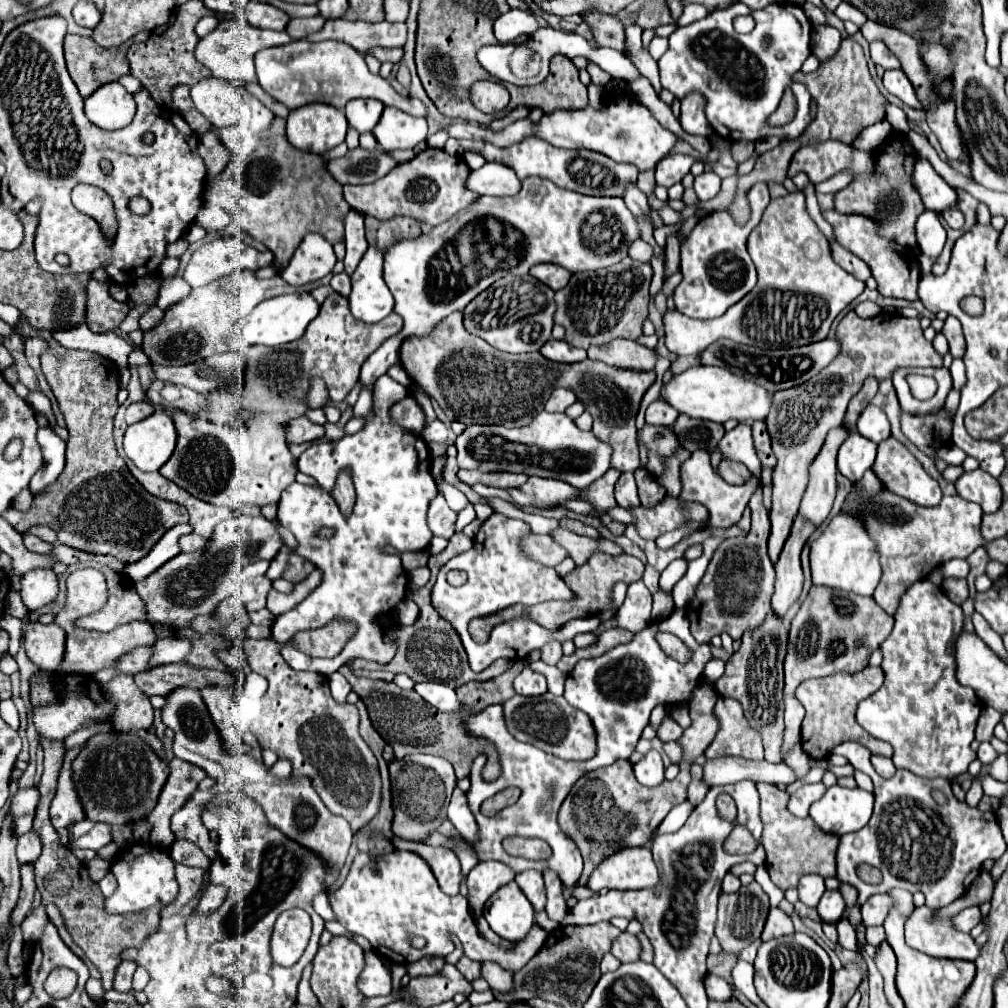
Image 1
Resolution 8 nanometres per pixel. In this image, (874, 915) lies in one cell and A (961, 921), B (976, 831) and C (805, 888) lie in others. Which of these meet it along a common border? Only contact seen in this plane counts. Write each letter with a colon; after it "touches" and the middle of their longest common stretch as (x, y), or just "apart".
A: apart
B: touches (873, 894)
C: apart

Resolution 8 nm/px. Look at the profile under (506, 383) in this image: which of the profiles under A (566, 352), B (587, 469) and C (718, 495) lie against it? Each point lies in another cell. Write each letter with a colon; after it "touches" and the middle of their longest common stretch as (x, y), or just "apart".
A: touches (559, 362)
B: touches (504, 424)
C: apart

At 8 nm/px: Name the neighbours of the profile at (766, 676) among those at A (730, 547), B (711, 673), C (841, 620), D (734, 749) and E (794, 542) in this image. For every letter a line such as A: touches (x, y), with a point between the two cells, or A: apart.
A: touches (756, 626)
B: touches (723, 673)
C: touches (787, 643)
D: touches (747, 721)
E: touches (776, 613)

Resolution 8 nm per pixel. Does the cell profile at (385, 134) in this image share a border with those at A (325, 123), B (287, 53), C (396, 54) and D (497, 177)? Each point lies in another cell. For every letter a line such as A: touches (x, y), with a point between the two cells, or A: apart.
A: apart
B: touches (404, 111)
C: apart
D: apart

